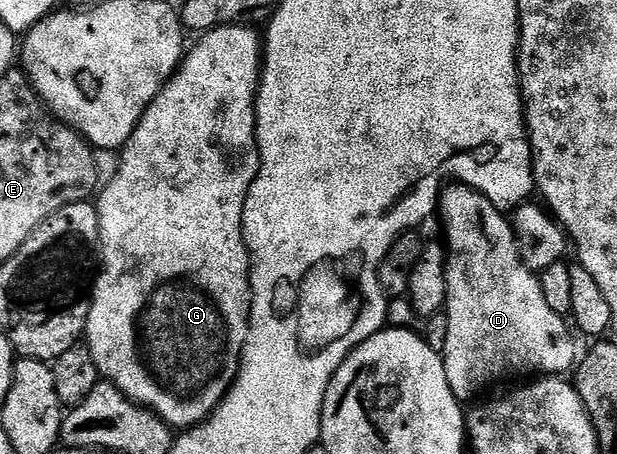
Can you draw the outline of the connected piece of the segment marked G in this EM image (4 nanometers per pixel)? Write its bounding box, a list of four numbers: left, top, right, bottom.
[84,24,264,430]

